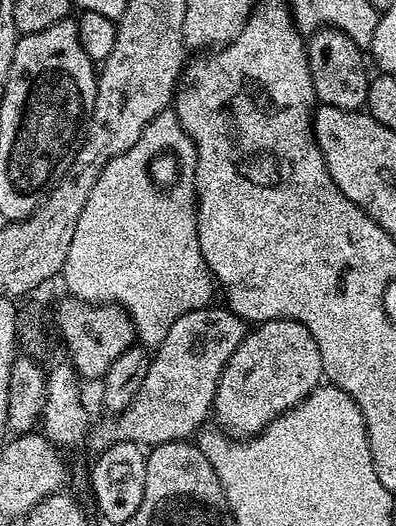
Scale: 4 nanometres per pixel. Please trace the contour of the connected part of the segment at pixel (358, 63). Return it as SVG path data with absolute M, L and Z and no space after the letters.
M321 26L307 37L310 78L314 82L316 99L338 110L351 112L363 109L368 103L370 72L364 69L365 53L342 30Z

